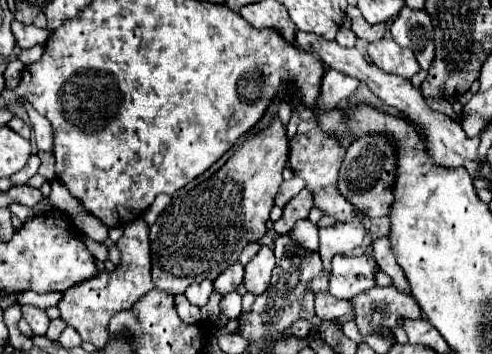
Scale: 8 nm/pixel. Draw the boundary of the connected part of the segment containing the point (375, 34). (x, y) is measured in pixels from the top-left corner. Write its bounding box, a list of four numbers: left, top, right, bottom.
[352,19,386,41]

